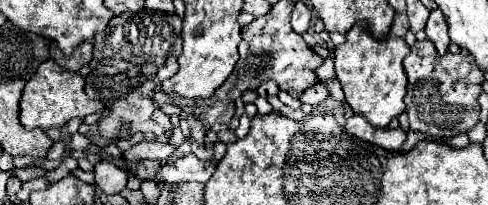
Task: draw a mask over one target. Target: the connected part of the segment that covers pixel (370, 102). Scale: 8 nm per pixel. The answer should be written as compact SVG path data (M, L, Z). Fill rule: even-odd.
M355 24L347 32L347 42L335 48L335 72L347 104L375 128L387 128L393 118L405 112L403 98L407 94L407 76L403 70L403 58L407 54L409 46L403 38L387 36L377 40L367 32L365 24Z

